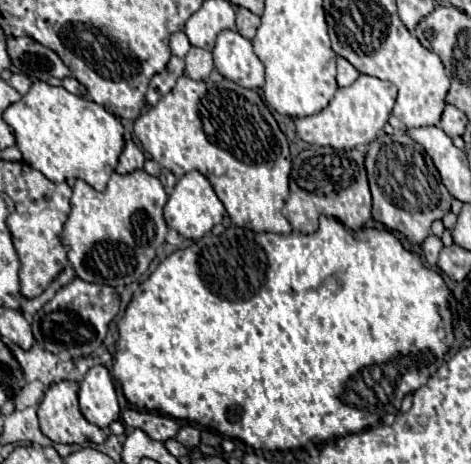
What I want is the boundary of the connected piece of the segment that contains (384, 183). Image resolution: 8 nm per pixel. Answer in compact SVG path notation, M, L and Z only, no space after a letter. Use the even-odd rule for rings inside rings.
M394 130L392 136L380 134L370 142L364 166L372 192L372 216L386 228L404 234L408 242L422 244L430 232L430 224L450 212L452 196L442 184L438 170L426 150L406 132Z

